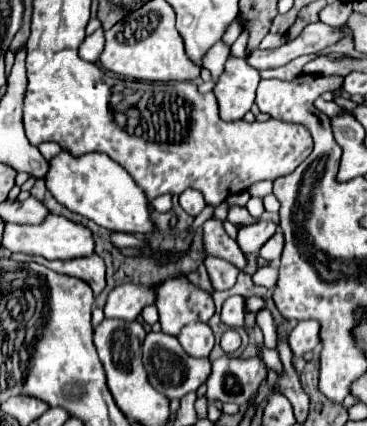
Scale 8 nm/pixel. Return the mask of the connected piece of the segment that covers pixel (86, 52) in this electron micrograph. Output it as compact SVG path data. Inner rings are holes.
M97 30L95 34L87 36L79 48L79 56L87 62L97 62L101 52L103 52L103 46L105 46L105 36L103 36L103 30Z

